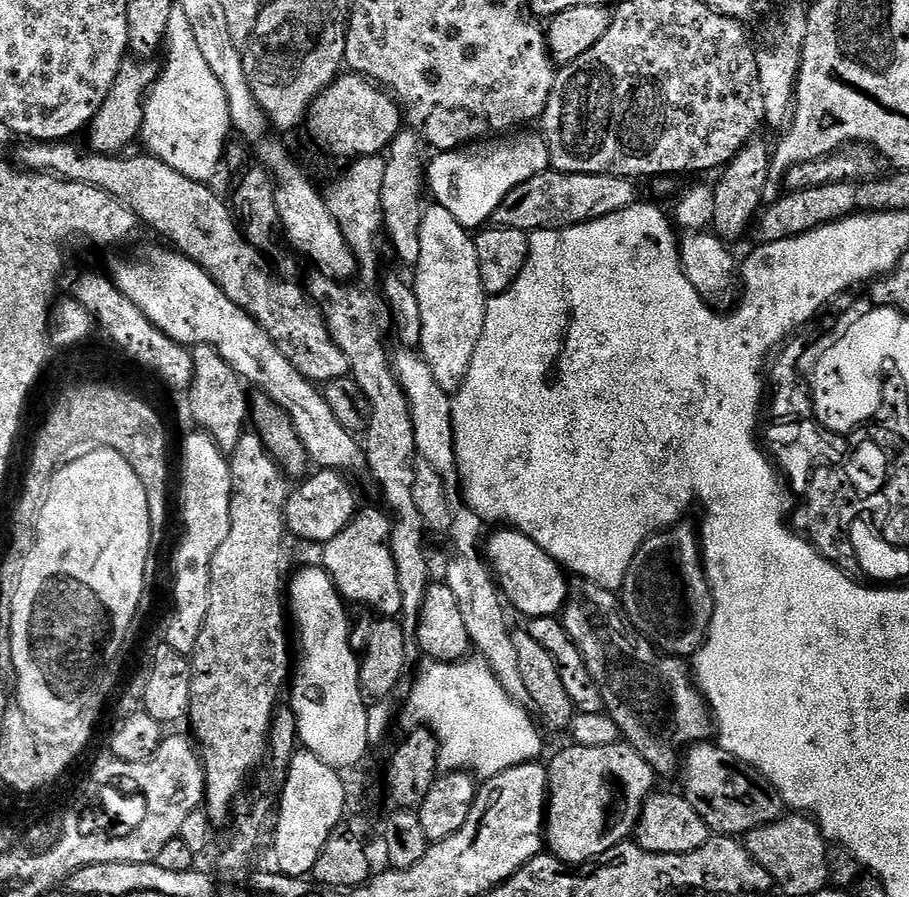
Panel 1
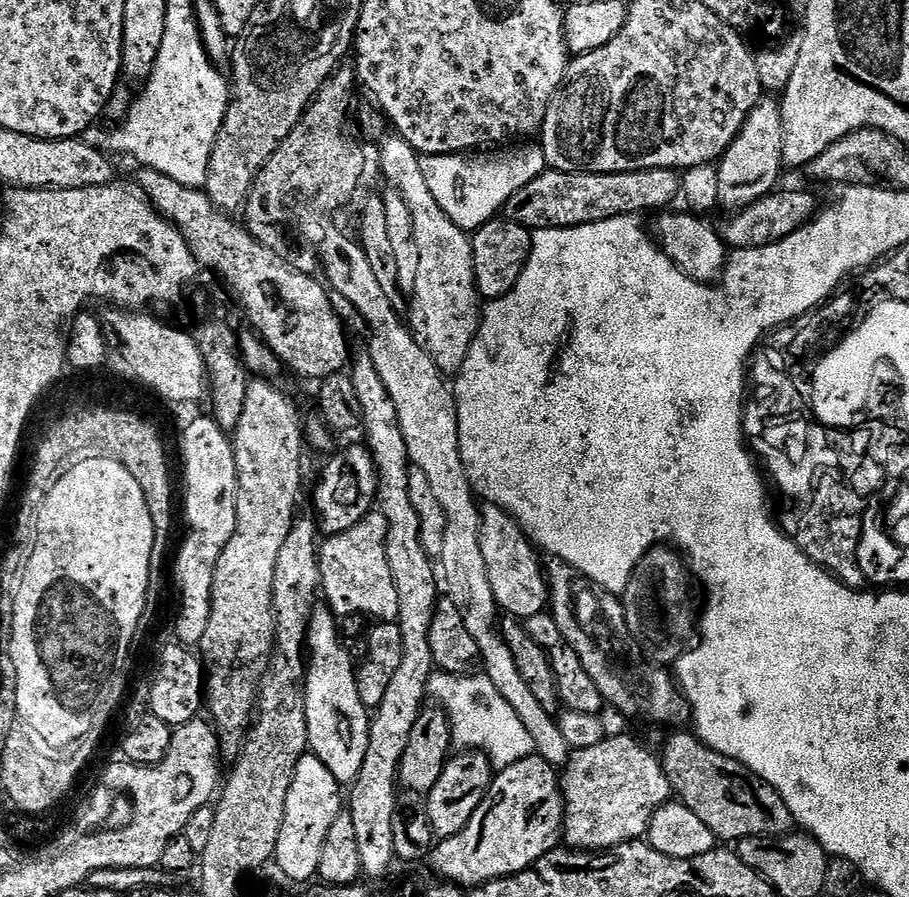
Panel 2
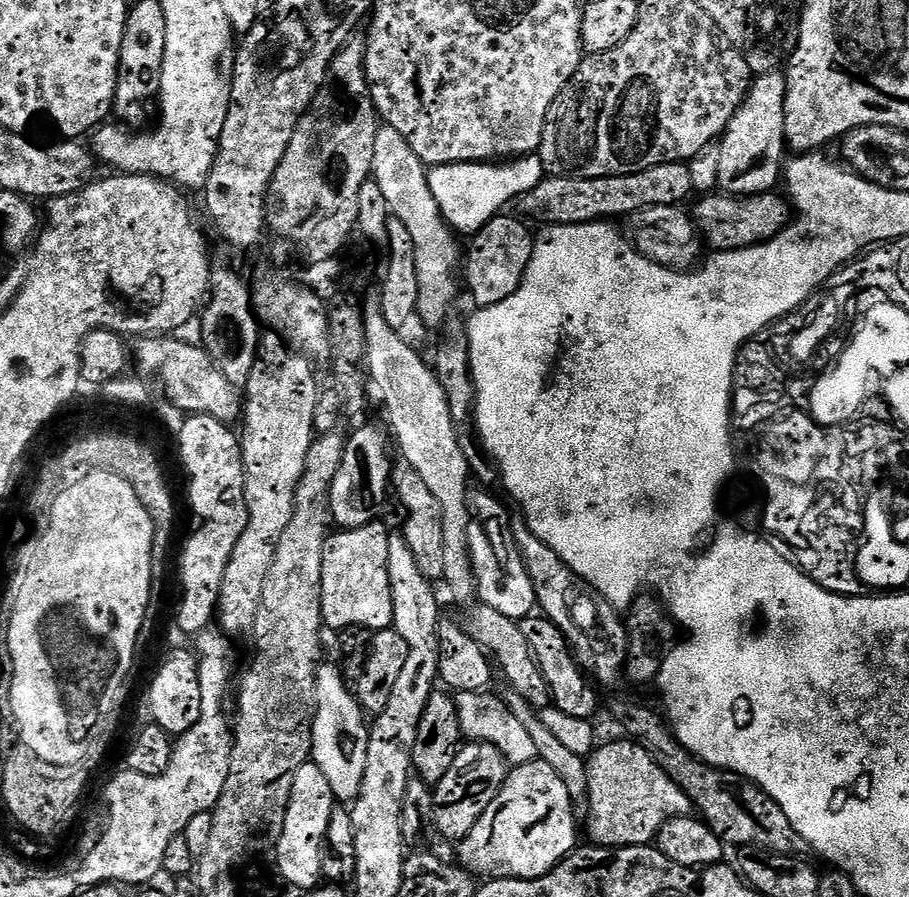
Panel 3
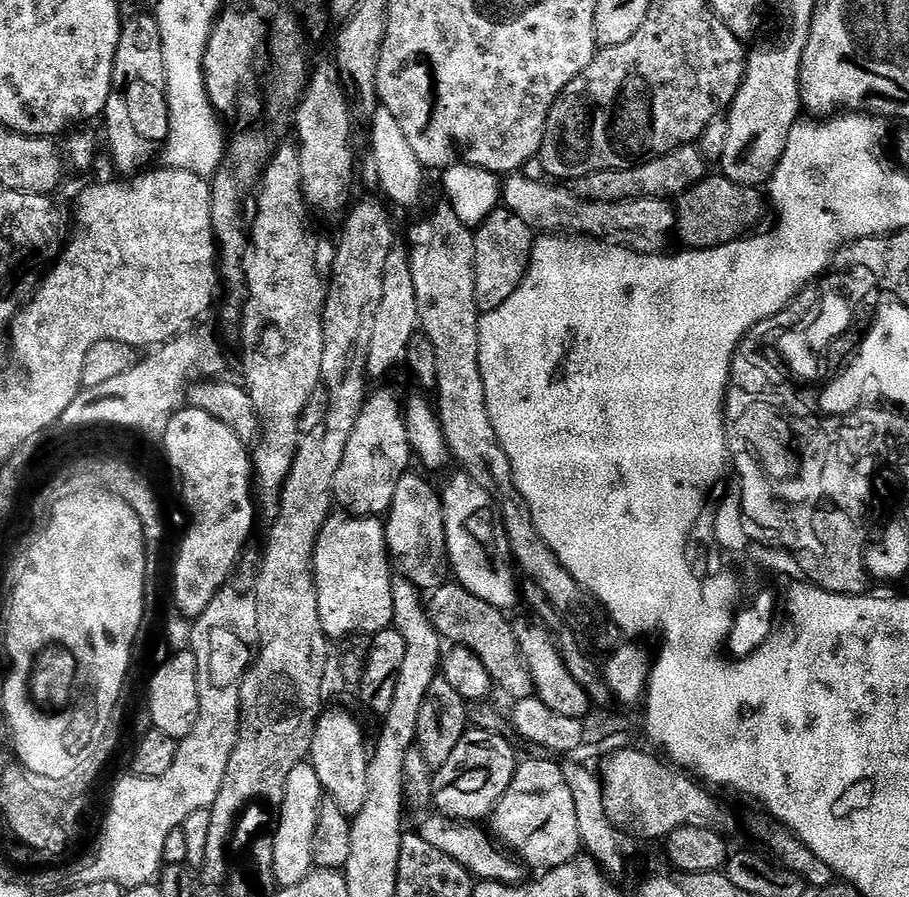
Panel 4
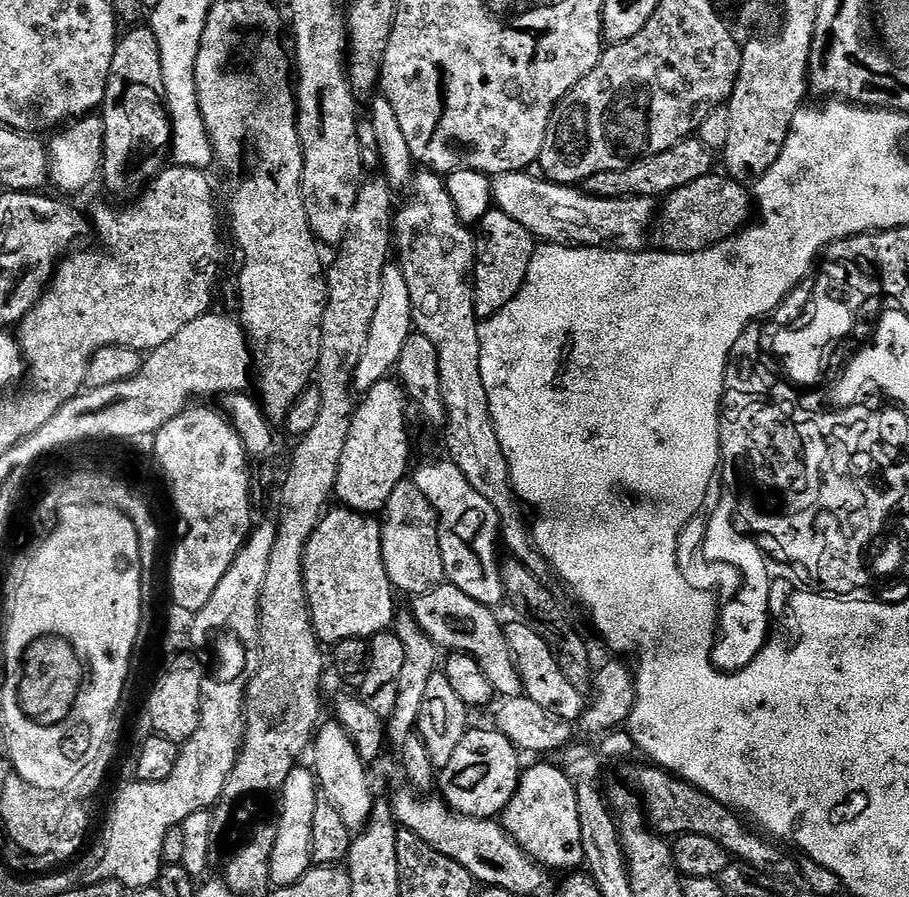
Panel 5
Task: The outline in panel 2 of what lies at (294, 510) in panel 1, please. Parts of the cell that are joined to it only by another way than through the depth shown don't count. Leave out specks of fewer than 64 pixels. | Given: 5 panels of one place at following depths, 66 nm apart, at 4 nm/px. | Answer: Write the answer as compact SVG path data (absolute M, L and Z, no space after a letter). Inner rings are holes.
M364 446L338 452L331 457L333 460L325 466L316 484L314 516L319 531L325 537L337 536L342 534L342 530L350 530L350 526L358 526L358 522L362 522L362 518L366 518L376 504L376 463L372 460L371 452Z

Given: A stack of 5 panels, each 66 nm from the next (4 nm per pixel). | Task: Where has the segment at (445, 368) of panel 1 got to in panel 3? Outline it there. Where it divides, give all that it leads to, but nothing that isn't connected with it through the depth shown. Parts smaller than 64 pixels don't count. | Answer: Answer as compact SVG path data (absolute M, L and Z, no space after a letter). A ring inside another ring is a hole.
M387 126L380 127L374 138L374 162L372 163L371 177L376 179L383 196L386 197L389 213L404 222L407 230L410 230L411 237L414 238L418 278L418 302L416 306L418 320L420 318L421 322L428 328L440 328L447 322L448 315L451 314L452 307L456 304L456 295L462 292L461 281L460 284L456 281L456 271L459 268L461 271L462 268L462 244L460 248L459 242L456 241L458 239L457 233L448 227L438 202L434 202L434 194L430 194L428 173L429 169L420 161L418 154L414 154L414 150L410 150L406 138L402 138L402 134L398 134L398 130Z

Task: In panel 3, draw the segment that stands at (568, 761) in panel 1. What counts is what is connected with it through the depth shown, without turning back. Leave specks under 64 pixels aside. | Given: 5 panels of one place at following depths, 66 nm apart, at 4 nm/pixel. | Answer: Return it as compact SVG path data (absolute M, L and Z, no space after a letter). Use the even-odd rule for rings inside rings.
M621 739L614 741L613 744L601 743L586 760L588 769L586 797L588 836L592 839L589 841L593 845L602 848L651 845L666 822L670 822L675 816L691 816L694 812L691 798L667 776L666 772L662 770L662 766L651 757L651 754L633 739Z

